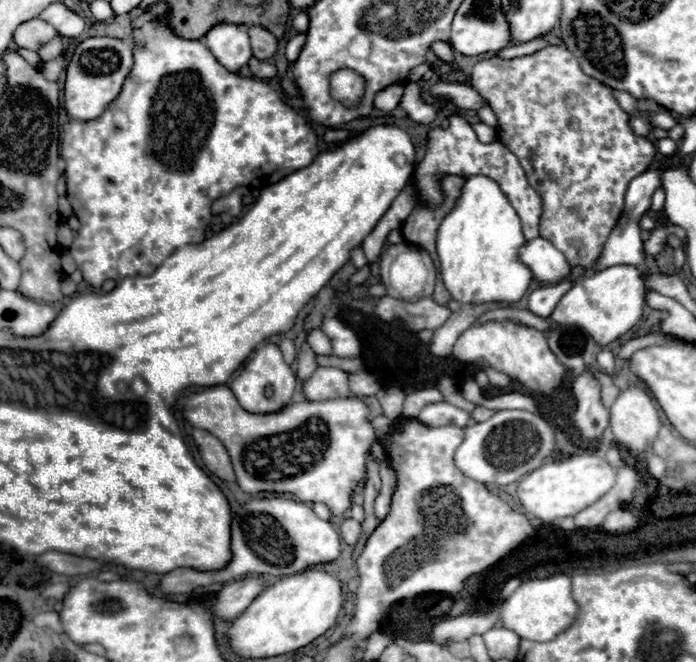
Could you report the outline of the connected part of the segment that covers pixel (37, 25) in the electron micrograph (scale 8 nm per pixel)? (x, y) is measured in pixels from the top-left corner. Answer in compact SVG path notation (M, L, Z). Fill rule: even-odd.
M32 19L22 23L16 33L14 33L14 43L22 49L30 49L30 51L38 51L42 45L50 43L54 37L58 35L58 31L40 19Z

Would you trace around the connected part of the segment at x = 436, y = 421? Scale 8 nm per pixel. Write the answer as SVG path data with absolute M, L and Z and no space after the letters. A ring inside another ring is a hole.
M430 403L426 405L420 415L416 417L416 421L428 425L428 427L446 427L446 425L458 425L458 427L466 427L468 423L468 413L464 409L458 409L450 403Z

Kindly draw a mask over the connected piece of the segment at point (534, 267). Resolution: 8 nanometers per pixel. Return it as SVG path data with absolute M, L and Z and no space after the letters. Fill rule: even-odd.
M536 237L518 249L518 259L532 271L540 285L554 285L570 275L570 263L548 239Z

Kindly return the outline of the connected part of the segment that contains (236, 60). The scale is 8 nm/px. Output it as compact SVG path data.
M220 23L212 27L206 35L204 45L210 49L216 61L232 73L240 71L240 67L244 67L252 57L248 35L244 35L242 25Z

